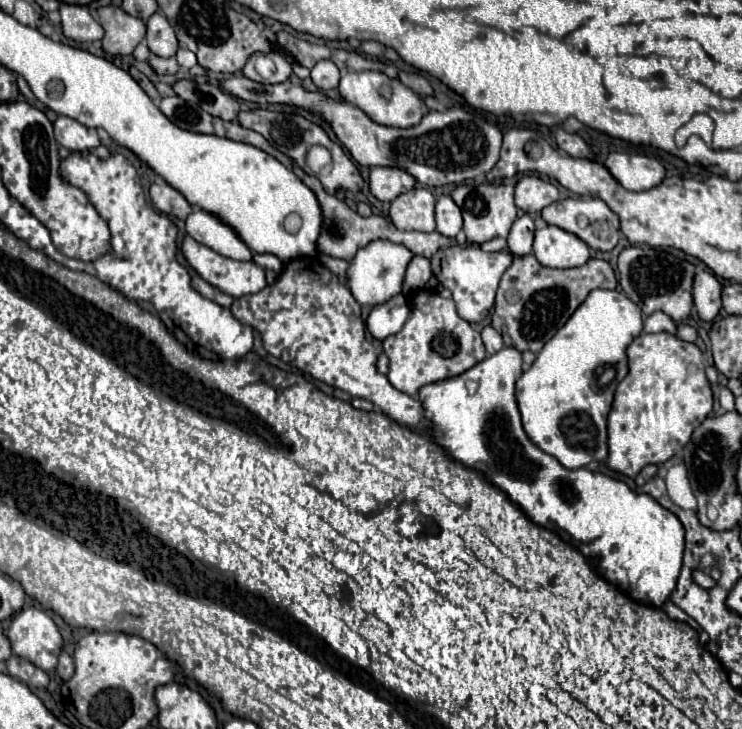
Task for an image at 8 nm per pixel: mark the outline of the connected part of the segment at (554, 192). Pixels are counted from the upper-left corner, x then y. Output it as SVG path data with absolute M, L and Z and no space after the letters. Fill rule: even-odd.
M524 176L516 184L514 200L516 206L526 214L538 214L542 208L546 208L546 204L558 200L558 188L538 176Z

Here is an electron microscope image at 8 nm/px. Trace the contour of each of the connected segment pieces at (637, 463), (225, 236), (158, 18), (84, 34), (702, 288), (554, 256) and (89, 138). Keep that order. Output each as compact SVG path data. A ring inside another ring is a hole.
M668 332L660 334L640 334L628 346L628 376L618 384L614 404L608 416L608 466L620 474L634 478L648 464L662 464L672 458L684 444L690 440L692 430L702 424L710 414L714 396L710 382L704 374L704 356L702 350L692 344L678 340Z
M198 210L186 218L186 232L200 244L232 260L252 260L250 248L236 236L236 232L222 224L216 216Z
M156 12L154 16L150 16L148 20L148 32L146 32L146 42L152 54L168 58L174 56L178 50L178 40L174 30L170 28L166 16L162 16L162 12Z
M60 4L61 28L66 38L74 42L94 42L104 36L102 26L92 18L86 6Z
M700 270L696 274L692 294L694 294L694 306L698 308L698 316L702 320L714 320L716 314L720 312L722 308L720 292L722 292L722 284L712 272Z
M558 226L536 230L532 250L536 260L546 268L576 268L590 258L590 248L578 236Z
M58 116L54 122L54 134L56 142L68 150L94 150L100 146L94 128L86 128L68 116Z

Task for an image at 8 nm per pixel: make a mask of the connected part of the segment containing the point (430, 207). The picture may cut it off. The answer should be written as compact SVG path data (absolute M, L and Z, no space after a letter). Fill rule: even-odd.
M414 188L400 194L390 204L390 220L398 230L432 232L434 224L434 202L436 196L426 188Z

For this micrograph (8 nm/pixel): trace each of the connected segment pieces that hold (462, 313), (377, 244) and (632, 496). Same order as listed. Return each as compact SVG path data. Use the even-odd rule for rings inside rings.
M454 246L454 248L438 250L430 258L430 262L432 262L432 272L438 278L438 282L444 288L448 288L450 292L454 292L458 316L470 324L478 324L490 314L490 308L494 306L498 282L500 282L502 274L506 272L506 268L512 264L512 256L510 256L508 248L504 248L500 252L484 252L480 248Z
M388 240L370 242L356 254L356 258L350 264L348 288L350 288L352 296L364 306L378 306L378 304L384 304L386 300L390 300L392 296L400 294L404 272L406 272L406 266L412 260L412 256L414 254L402 244L394 244Z
M502 348L500 352L486 356L470 370L440 382L426 384L418 390L418 400L424 410L424 418L432 424L428 434L448 456L466 468L480 472L490 484L500 488L534 524L554 532L566 544L576 548L582 556L590 556L590 568L604 580L614 584L630 600L646 606L662 606L672 594L684 554L684 526L664 506L660 506L648 494L632 492L622 480L616 480L602 472L590 472L586 468L568 470L554 456L540 450L524 432L520 410L514 396L514 384L522 374L522 354L516 348Z

